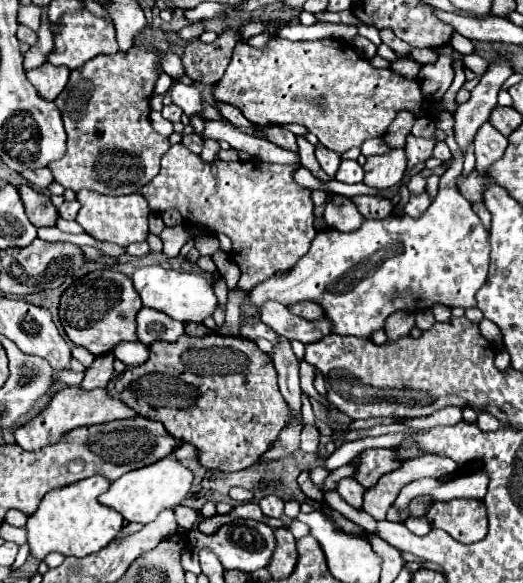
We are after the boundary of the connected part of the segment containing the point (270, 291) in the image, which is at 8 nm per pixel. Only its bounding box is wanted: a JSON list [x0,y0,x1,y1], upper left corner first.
[250,112,490,340]

